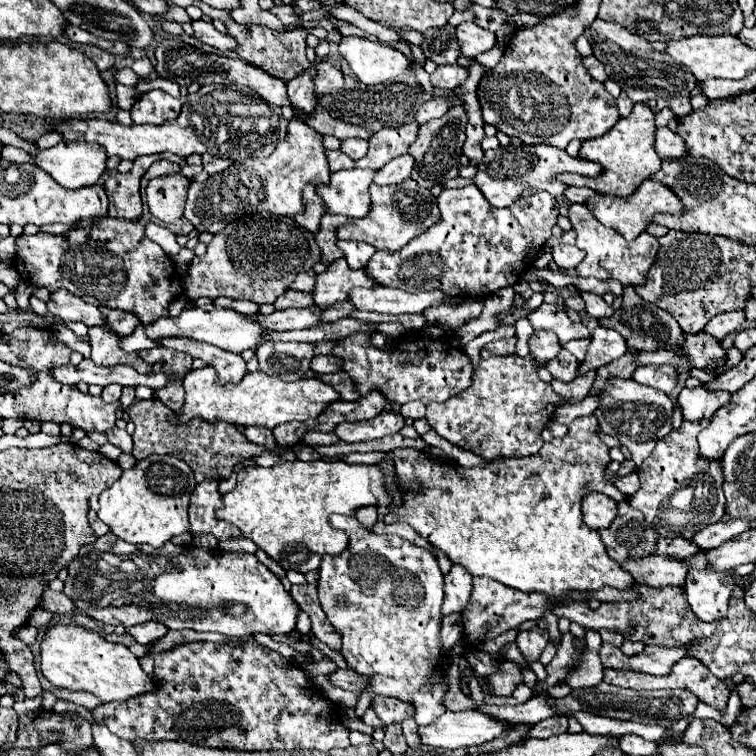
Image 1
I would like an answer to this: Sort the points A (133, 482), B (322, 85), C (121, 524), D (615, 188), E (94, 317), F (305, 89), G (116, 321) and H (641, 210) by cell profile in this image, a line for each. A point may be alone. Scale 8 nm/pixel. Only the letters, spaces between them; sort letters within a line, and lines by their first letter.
A C
B
D
E
F
G
H

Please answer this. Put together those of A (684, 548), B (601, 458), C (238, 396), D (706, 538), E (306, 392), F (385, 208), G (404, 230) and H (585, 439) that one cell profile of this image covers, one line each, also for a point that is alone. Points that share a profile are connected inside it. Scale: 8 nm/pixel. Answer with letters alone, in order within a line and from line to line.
A
B H
C E
D
F G

